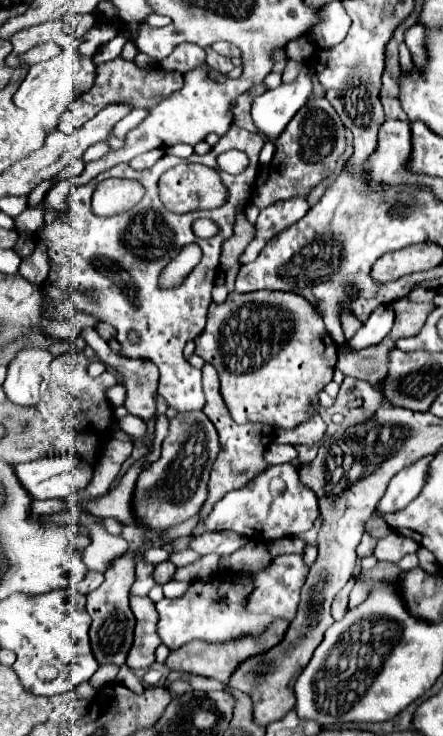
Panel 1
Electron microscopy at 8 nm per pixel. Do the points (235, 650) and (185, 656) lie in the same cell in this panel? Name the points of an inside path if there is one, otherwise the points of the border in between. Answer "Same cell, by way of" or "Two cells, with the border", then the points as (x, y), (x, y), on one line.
Same cell, by way of (210, 654)

